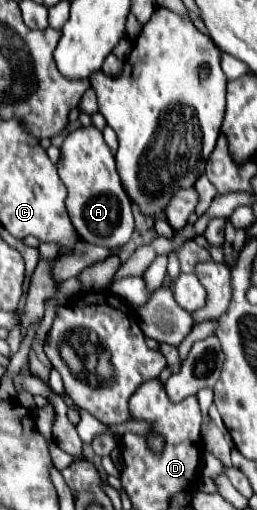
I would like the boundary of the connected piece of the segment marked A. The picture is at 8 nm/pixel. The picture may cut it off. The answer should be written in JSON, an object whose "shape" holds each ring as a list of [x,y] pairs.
{"shape":[[[81,127],[69,133],[61,145],[61,159],[57,169],[61,181],[69,189],[65,207],[79,237],[91,245],[107,249],[125,245],[133,235],[131,201],[121,187],[115,159],[103,141],[103,133],[97,127]]]}

